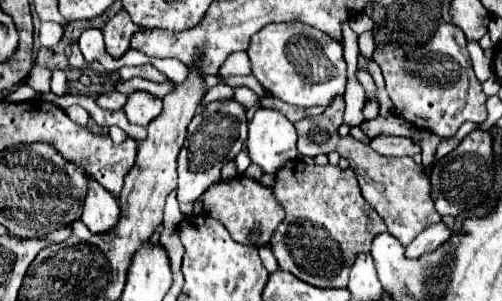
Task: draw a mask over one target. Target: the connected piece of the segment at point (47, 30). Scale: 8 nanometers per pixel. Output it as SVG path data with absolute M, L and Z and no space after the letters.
M44 21L40 27L40 43L44 47L58 45L62 41L62 35L64 35L64 29L54 21Z

